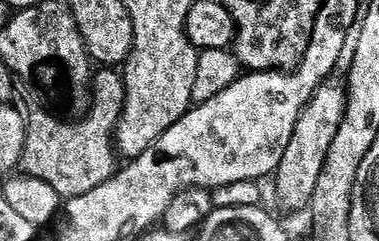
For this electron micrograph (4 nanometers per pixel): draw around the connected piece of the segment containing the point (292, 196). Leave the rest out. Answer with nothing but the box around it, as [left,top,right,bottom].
[272,78,346,209]

